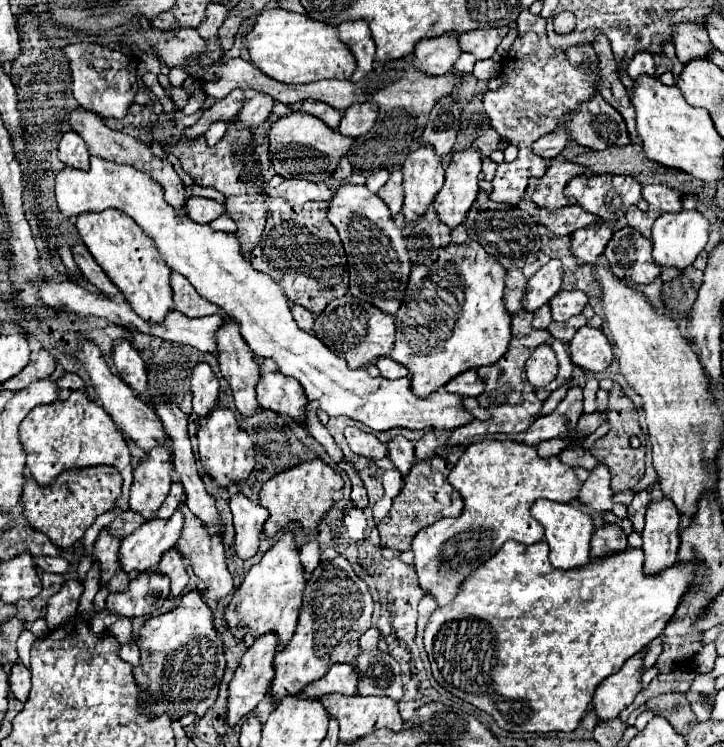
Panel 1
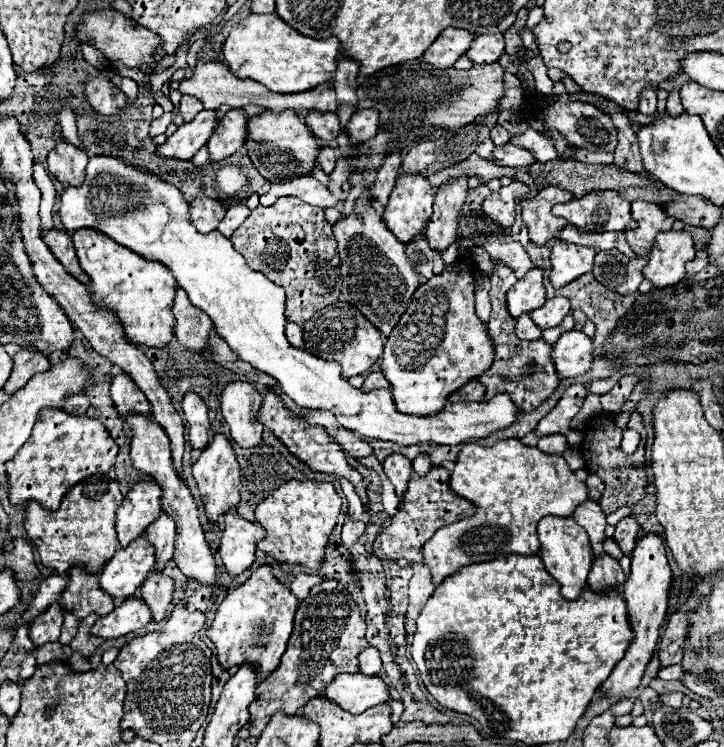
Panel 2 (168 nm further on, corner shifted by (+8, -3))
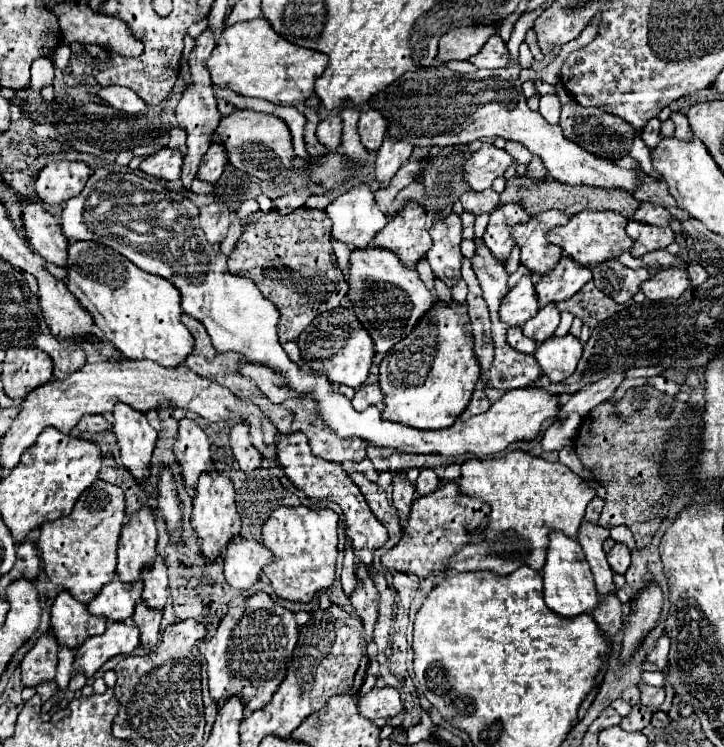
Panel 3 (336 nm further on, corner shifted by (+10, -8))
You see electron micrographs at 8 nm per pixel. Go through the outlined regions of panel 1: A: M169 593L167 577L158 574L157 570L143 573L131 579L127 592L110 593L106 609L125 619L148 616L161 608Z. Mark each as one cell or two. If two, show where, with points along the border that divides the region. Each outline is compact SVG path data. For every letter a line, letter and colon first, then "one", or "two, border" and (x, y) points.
A: one

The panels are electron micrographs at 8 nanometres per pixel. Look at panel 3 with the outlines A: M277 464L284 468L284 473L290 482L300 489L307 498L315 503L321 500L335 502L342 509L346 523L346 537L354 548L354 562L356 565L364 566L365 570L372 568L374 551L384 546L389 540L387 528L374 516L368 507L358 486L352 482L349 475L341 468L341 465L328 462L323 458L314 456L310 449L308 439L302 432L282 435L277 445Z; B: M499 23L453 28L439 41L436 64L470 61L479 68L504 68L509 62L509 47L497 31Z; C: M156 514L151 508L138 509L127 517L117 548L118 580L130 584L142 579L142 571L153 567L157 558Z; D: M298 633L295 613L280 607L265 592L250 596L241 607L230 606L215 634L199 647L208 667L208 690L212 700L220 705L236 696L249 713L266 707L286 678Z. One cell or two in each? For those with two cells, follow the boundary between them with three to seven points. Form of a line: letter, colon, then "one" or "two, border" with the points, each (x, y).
A: one
B: two, border (496, 33), (481, 47), (469, 60)
C: one
D: one

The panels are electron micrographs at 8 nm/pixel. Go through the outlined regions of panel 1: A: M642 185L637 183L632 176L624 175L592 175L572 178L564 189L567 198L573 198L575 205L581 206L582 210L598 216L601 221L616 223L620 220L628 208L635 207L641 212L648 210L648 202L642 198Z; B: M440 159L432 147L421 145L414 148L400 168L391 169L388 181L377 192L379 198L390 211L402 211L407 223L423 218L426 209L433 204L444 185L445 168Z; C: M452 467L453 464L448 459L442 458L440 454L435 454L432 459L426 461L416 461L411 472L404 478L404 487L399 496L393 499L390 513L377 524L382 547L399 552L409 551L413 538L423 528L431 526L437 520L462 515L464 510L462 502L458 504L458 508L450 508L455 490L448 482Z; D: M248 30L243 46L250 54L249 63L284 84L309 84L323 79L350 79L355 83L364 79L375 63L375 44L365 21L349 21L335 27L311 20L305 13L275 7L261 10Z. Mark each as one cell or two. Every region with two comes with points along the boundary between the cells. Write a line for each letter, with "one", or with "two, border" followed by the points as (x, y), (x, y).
A: one
B: two, border (400, 168), (403, 192), (402, 210)
C: one
D: two, border (337, 27), (338, 38), (347, 47), (355, 62), (355, 68), (350, 78)

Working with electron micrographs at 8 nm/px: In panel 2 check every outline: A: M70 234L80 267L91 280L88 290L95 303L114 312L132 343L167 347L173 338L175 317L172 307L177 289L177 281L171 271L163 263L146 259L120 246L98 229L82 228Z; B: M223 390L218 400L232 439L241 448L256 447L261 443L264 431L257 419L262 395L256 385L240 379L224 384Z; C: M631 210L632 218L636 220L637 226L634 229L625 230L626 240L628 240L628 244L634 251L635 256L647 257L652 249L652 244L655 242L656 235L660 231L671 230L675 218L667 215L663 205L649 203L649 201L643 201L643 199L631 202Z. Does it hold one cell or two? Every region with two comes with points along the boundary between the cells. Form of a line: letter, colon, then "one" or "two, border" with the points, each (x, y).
A: one
B: one
C: one

